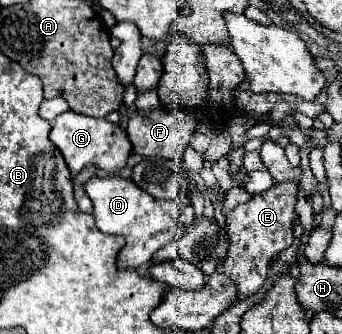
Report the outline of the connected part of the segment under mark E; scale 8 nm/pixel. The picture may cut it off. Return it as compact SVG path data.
M296 183L286 187L276 185L266 193L254 194L248 203L240 204L226 214L226 231L230 237L228 257L224 261L224 273L238 287L238 299L254 295L266 281L270 261L294 243L294 205L296 205Z

